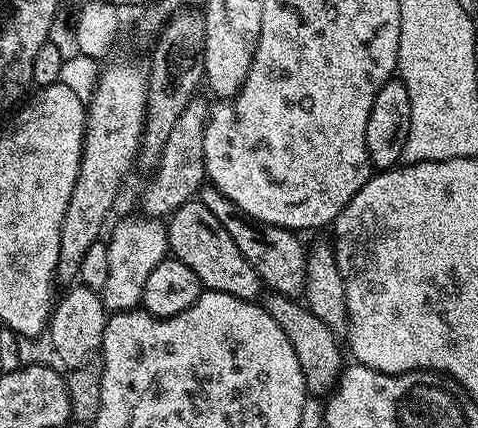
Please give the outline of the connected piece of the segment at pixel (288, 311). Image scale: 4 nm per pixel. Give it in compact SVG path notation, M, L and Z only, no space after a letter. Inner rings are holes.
M269 292L267 296L262 301L264 310L268 312L270 319L274 319L274 323L278 323L278 327L282 327L282 331L286 331L286 339L290 339L290 347L294 347L294 355L298 358L298 367L302 367L309 394L327 394L339 381L342 372L341 342L334 331L330 331L330 327L326 327L326 323L322 323L322 319L318 319L318 315L308 309L303 300L273 292Z

